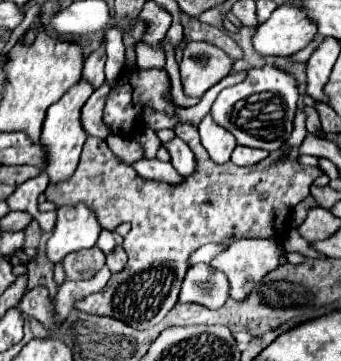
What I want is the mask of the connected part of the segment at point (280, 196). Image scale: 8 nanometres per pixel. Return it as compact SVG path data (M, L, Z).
M179 123L175 125L173 131L177 137L183 137L183 141L191 147L197 159L195 171L177 185L139 177L129 165L125 165L111 153L111 149L107 147L103 139L87 137L83 145L81 161L75 173L71 175L71 179L67 179L65 183L53 183L47 187L45 195L57 207L75 205L81 201L87 203L97 213L102 229L108 230L108 226L119 225L123 221L129 221L131 224L131 229L123 243L123 249L128 256L125 269L111 275L109 283L101 291L77 301L75 309L85 311L89 315L113 317L131 327L139 327L141 331L157 325L175 307L179 287L187 271L187 259L197 247L205 243L227 243L233 239L271 239L271 237L281 239L283 233L287 231L287 223L289 223L289 215L293 207L309 195L311 183L323 173L317 167L305 167L299 163L299 147L293 147L291 151L287 151L287 159L277 159L279 151L275 151L253 167L237 167L231 161L217 165L209 159L207 151L199 143L199 133L195 125Z

